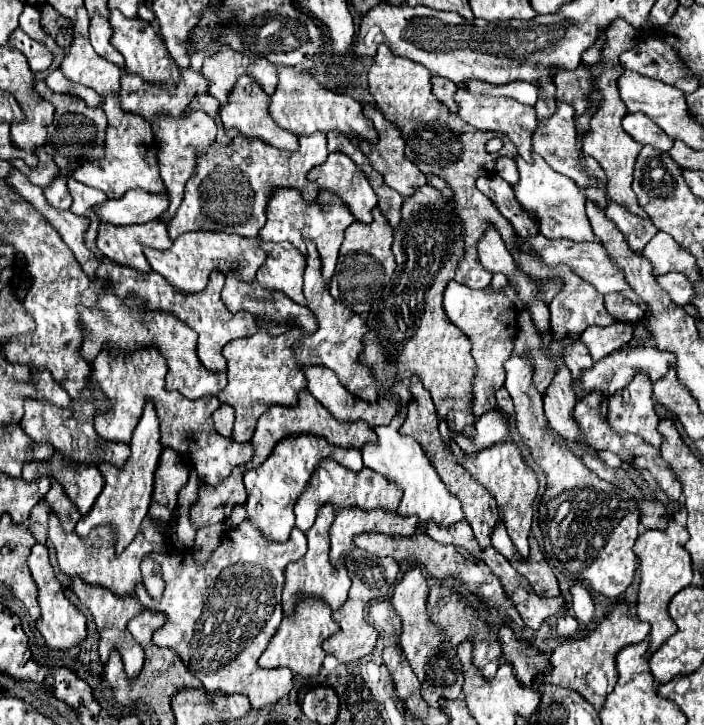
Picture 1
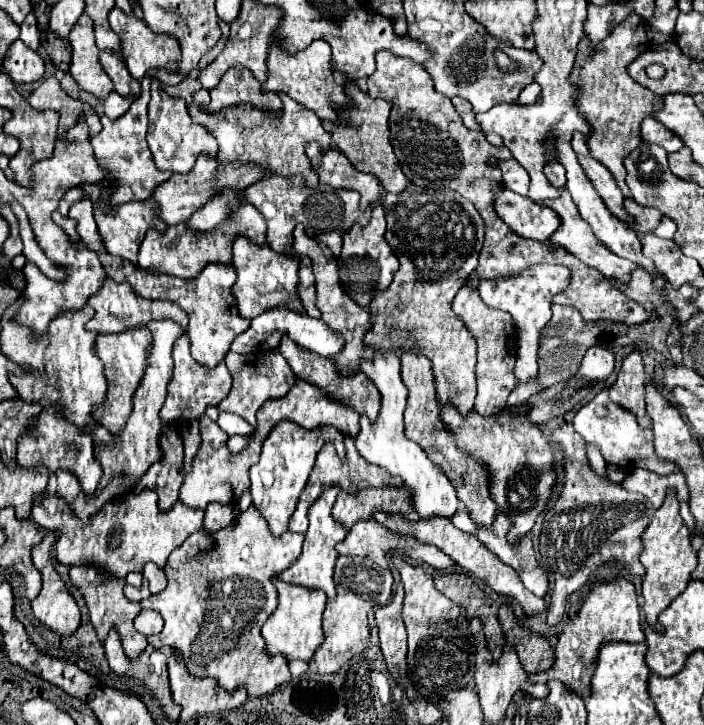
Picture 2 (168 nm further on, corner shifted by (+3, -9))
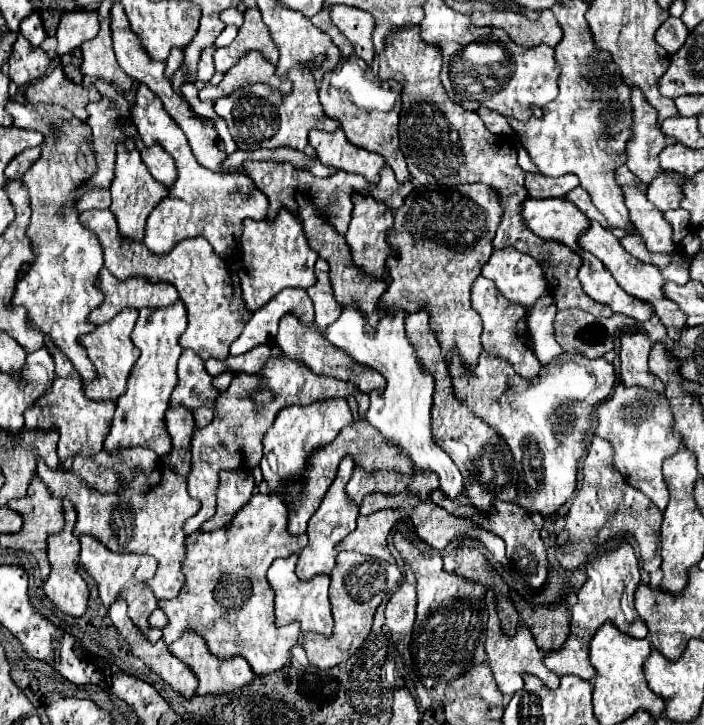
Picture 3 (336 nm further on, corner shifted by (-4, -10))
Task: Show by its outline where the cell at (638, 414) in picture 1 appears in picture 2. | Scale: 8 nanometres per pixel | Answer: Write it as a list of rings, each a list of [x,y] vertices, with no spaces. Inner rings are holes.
[[[632,352],[618,374],[614,386],[610,386],[610,400],[628,410],[636,416],[636,422],[642,430],[652,430],[652,418],[646,414],[644,402],[644,386],[646,386],[646,372],[642,366],[642,358],[638,352]]]

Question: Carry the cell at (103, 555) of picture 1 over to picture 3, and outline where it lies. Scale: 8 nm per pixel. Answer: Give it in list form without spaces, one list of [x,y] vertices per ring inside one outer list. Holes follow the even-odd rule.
[[[43,459],[37,461],[37,475],[43,479],[53,495],[57,495],[59,499],[67,497],[75,505],[77,537],[83,533],[93,533],[105,547],[109,547],[109,551],[153,555],[159,563],[159,569],[155,573],[155,597],[158,600],[171,599],[179,593],[185,583],[181,573],[181,563],[185,559],[185,533],[181,531],[181,525],[201,507],[201,503],[189,497],[183,475],[159,461],[151,473],[137,473],[133,479],[133,487],[121,489],[121,495],[99,493],[83,479],[79,479],[73,471],[65,469],[63,465],[51,469],[45,465]]]

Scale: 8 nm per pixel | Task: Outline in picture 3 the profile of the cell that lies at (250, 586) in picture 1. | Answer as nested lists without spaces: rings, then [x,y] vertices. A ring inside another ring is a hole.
[[[253,493],[253,499],[235,515],[233,525],[211,533],[195,531],[185,539],[183,575],[185,585],[175,599],[159,601],[167,615],[163,639],[173,643],[183,631],[193,629],[205,635],[209,651],[225,659],[229,655],[243,655],[255,675],[267,675],[281,669],[289,661],[289,651],[297,645],[301,635],[299,623],[283,627],[275,625],[273,591],[265,579],[269,563],[277,557],[303,551],[307,535],[289,535],[287,507],[277,495]]]

